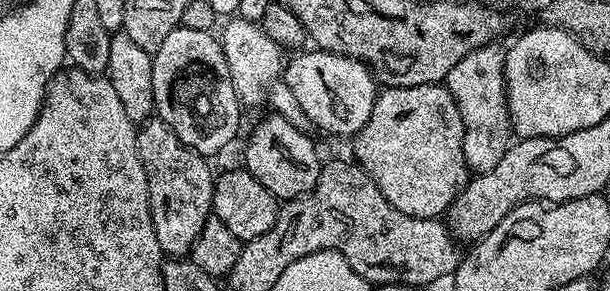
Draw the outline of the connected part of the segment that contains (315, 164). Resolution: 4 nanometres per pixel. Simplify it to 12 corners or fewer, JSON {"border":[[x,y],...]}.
{"border":[[276,112],[251,131],[244,168],[279,202],[316,187],[309,132]]}

